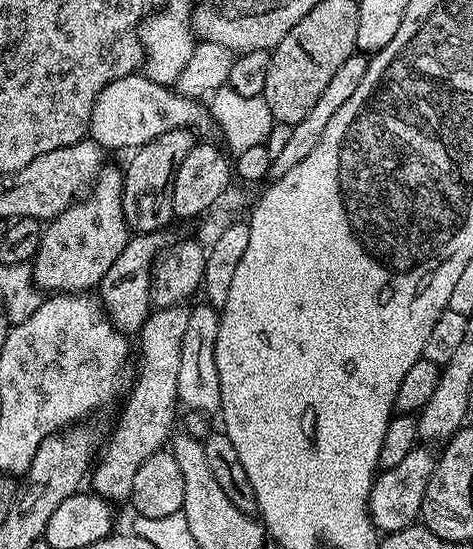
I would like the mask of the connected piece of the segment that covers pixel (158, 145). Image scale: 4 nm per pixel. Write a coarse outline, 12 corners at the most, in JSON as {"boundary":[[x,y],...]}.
{"boundary":[[185,127],[131,155],[125,204],[140,233],[174,221],[174,175],[198,144]]}

